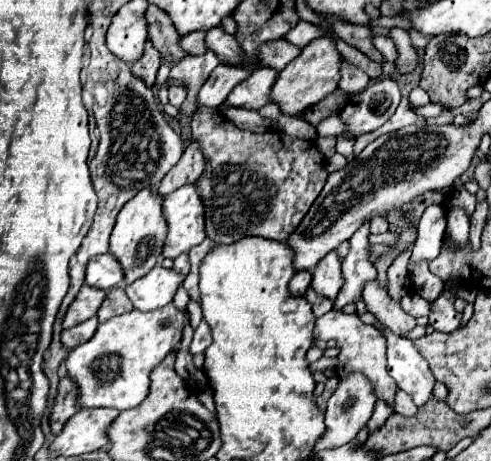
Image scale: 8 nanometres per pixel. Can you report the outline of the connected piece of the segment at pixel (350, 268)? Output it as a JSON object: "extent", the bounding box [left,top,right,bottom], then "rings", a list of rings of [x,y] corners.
{"extent":[333,223,377,311],"rings":[[[363,223],[357,229],[357,233],[349,239],[351,249],[349,249],[349,255],[343,259],[345,283],[333,305],[333,309],[337,311],[341,311],[349,303],[357,303],[361,299],[361,287],[365,287],[369,279],[377,279],[377,271],[367,257],[369,255],[367,235],[369,235],[369,223]]]}

